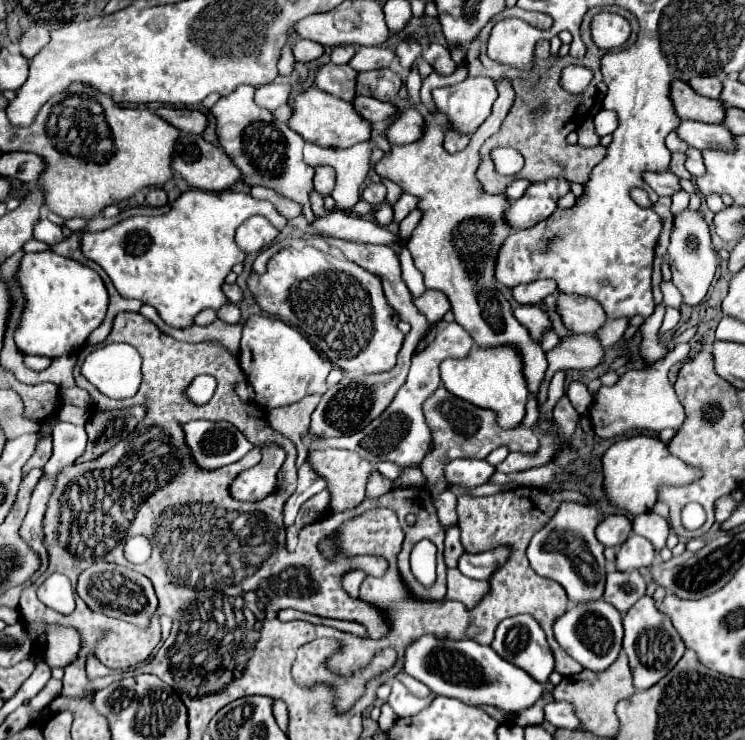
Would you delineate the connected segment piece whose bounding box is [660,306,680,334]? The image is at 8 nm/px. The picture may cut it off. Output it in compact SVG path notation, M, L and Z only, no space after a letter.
M666 306L666 316L664 316L664 322L662 322L662 328L660 328L660 332L664 334L664 332L672 330L672 328L678 324L678 320L680 320L680 312L678 312L676 308L670 308L670 306Z

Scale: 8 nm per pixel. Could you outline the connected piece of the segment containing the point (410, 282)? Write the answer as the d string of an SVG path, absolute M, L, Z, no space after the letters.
M402 248L402 252L400 252L400 264L402 264L402 280L406 282L406 286L410 288L414 298L420 296L426 290L424 282L422 282L422 272L418 272L418 268L414 266L412 256L406 248Z

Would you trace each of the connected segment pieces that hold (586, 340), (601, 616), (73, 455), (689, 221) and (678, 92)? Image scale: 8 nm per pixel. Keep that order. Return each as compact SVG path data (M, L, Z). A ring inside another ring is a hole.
M568 334L564 338L560 338L560 344L556 348L552 348L550 352L546 352L548 358L548 374L546 379L540 386L538 393L538 401L543 404L548 398L548 386L552 378L552 374L556 370L570 370L570 368L594 368L602 362L604 350L600 346L600 342L594 336L588 334Z
M590 600L590 604L574 604L554 622L554 638L574 660L586 670L606 670L622 650L622 616L606 604L606 600Z
M56 422L52 428L54 450L52 458L44 466L44 476L56 476L66 466L74 464L76 458L82 456L86 448L86 430L82 426L74 426L68 422Z
M686 208L674 218L668 258L670 258L670 268L672 268L672 282L680 290L684 304L698 306L704 300L704 296L708 294L708 288L716 274L716 264L718 264L718 256L712 248L710 230L708 230L708 224L706 224L702 212L694 212L694 210Z
M672 80L670 96L672 96L674 110L682 120L698 120L710 124L722 124L724 120L722 102L696 94L686 82Z

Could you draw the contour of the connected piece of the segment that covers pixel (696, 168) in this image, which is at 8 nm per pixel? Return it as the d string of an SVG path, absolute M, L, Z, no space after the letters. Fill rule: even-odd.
M696 148L686 150L686 170L692 176L702 176L704 174L704 162L702 162L700 150L696 150Z

